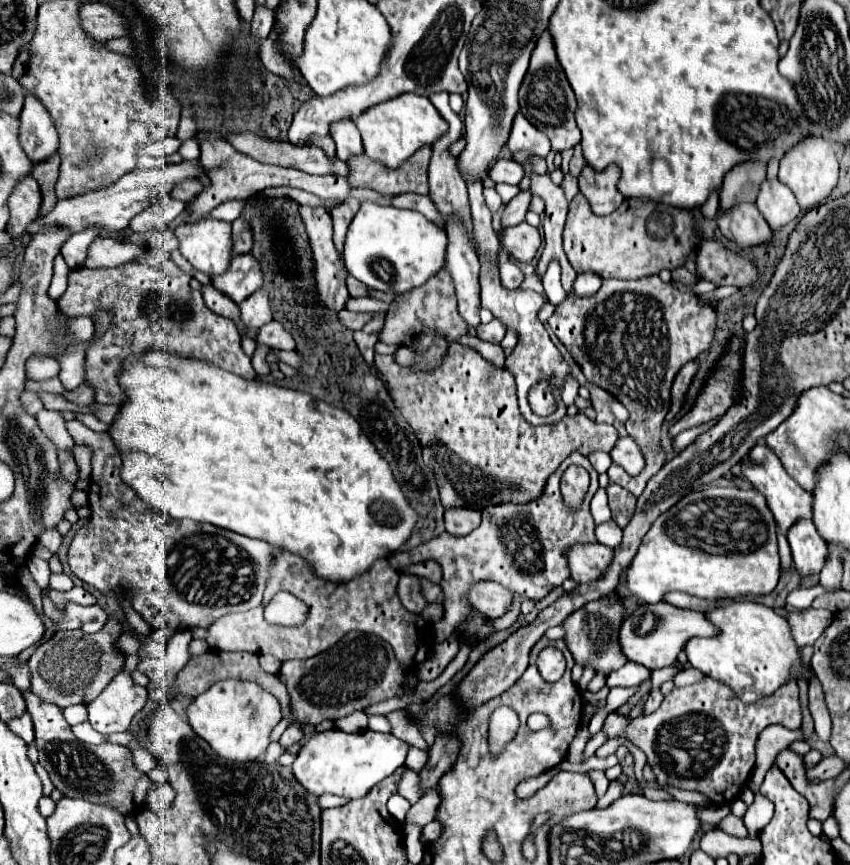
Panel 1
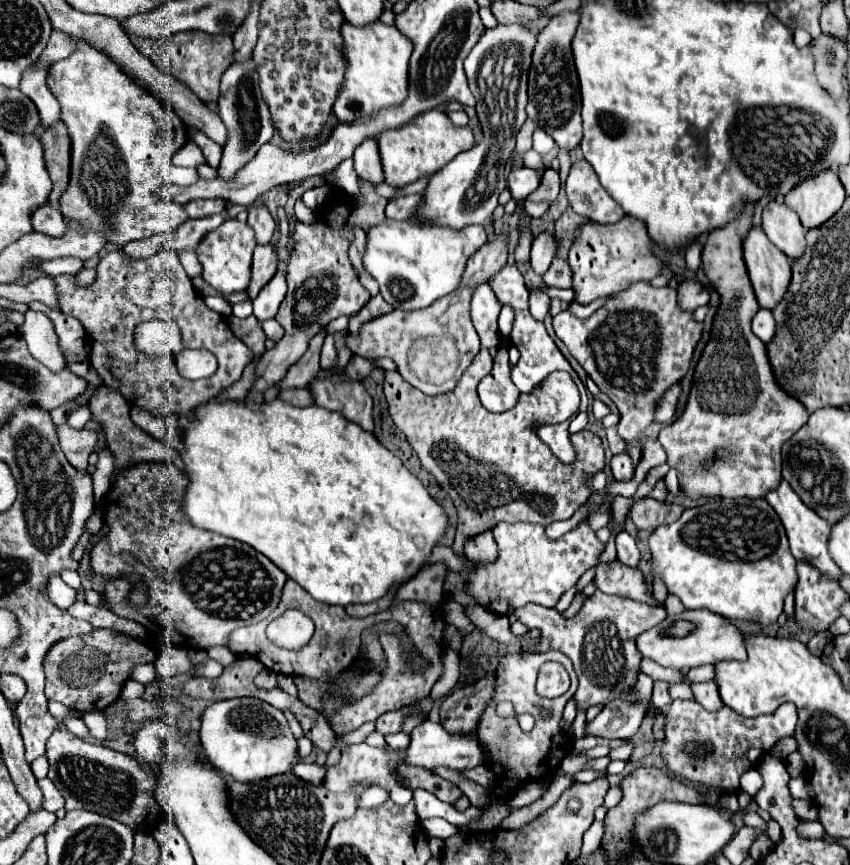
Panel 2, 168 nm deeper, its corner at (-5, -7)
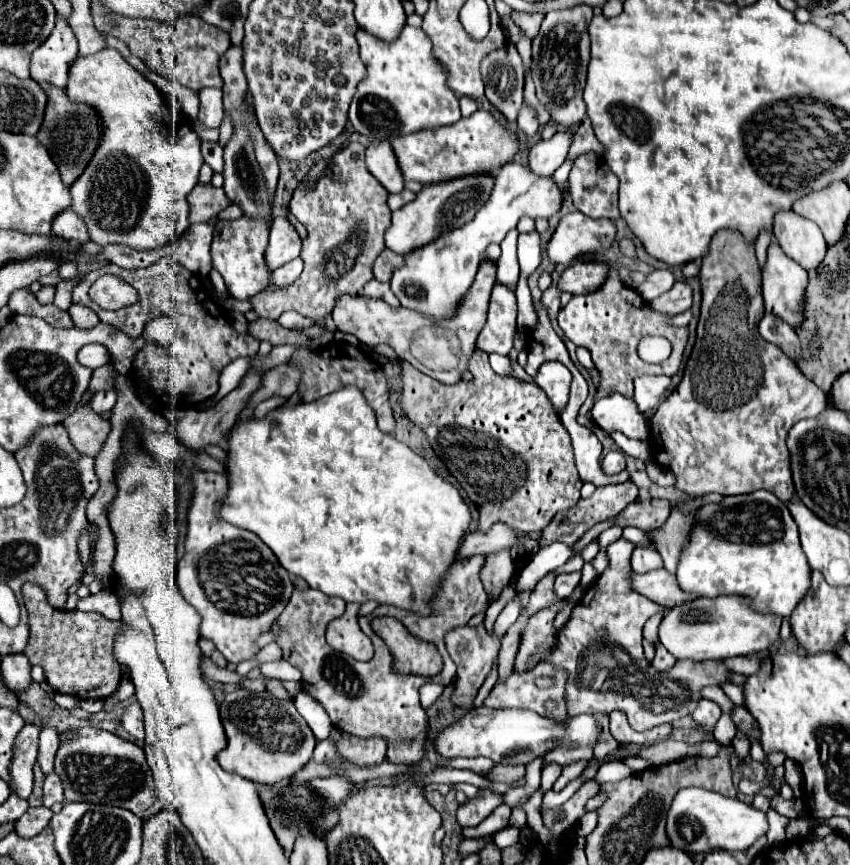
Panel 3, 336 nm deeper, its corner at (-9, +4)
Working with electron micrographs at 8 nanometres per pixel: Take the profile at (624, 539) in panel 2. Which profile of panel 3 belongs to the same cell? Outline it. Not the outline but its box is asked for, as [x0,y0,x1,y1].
[631,547,663,575]

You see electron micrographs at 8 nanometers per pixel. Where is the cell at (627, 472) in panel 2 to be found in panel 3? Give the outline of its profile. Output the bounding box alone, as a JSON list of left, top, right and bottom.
[601,451,625,475]

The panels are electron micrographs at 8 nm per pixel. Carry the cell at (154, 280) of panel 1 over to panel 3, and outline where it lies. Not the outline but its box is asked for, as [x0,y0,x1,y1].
[73,259,259,407]

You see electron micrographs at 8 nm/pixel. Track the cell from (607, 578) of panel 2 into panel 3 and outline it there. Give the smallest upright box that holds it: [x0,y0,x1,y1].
[631,569,697,609]

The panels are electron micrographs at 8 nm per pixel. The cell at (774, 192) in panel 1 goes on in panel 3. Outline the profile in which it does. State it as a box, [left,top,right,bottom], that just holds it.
[773,211,827,269]

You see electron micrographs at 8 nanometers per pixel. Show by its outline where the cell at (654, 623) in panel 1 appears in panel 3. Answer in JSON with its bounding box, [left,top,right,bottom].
[659,595,783,661]

